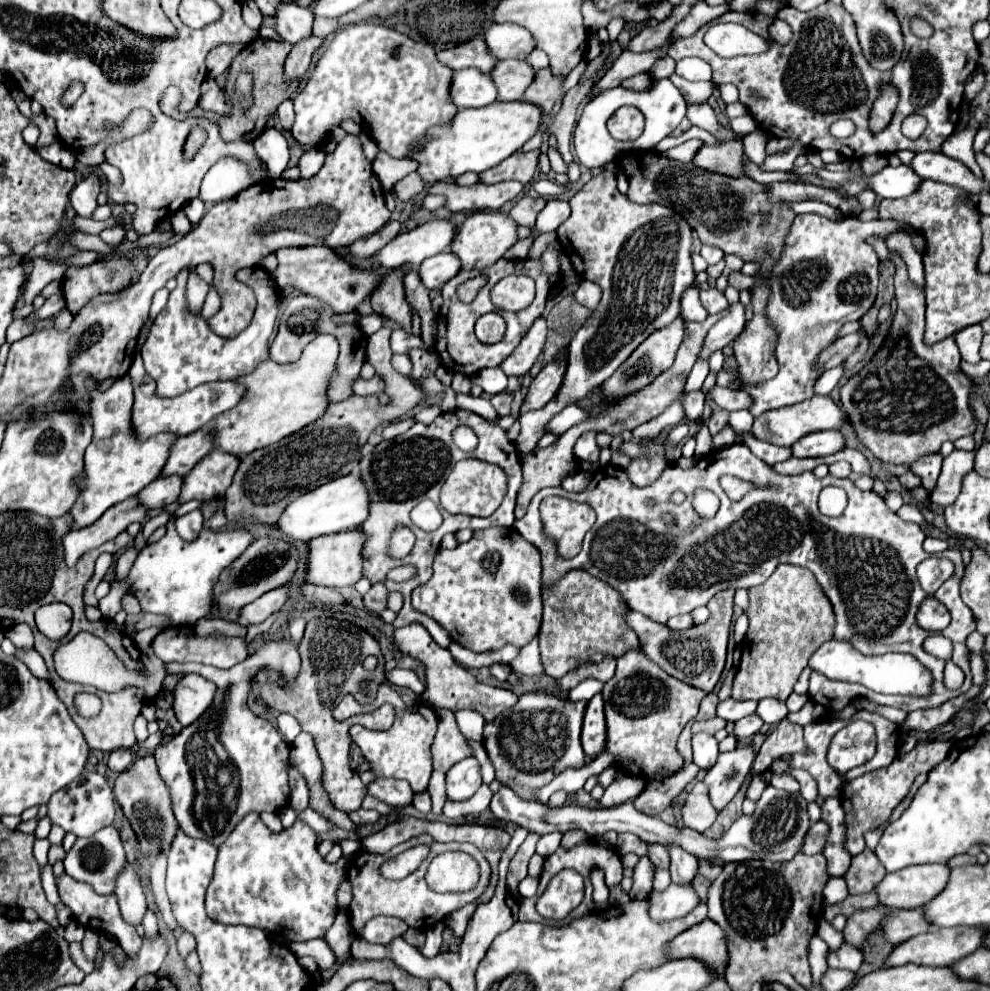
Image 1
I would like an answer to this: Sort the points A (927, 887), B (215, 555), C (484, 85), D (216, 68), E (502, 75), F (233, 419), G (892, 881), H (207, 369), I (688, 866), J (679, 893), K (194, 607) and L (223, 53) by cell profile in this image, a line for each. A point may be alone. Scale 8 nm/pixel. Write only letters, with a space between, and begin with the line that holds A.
A G
B K
C
D L
E
F
H
I
J

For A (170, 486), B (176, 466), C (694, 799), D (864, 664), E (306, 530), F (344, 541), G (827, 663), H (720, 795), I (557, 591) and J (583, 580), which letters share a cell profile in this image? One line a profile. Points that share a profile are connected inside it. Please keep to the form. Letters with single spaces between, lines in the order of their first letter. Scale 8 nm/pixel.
A
B
C
D G
E
F
H
I J

